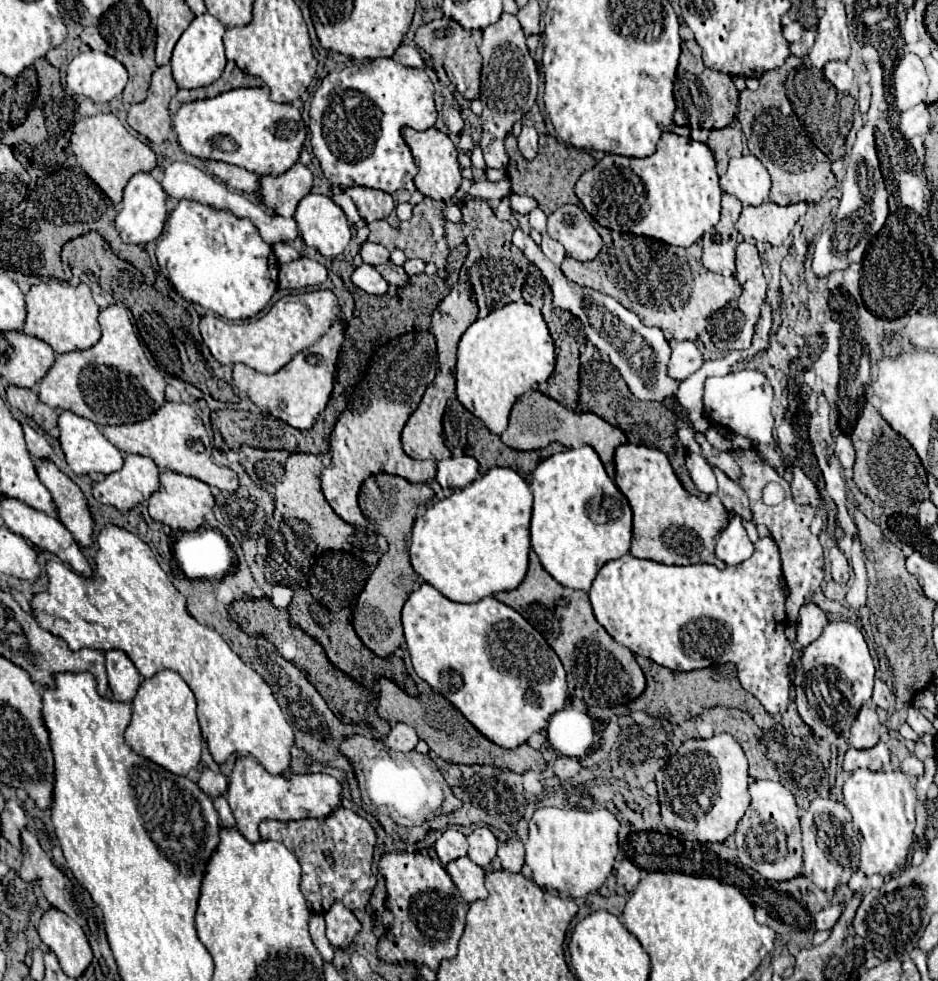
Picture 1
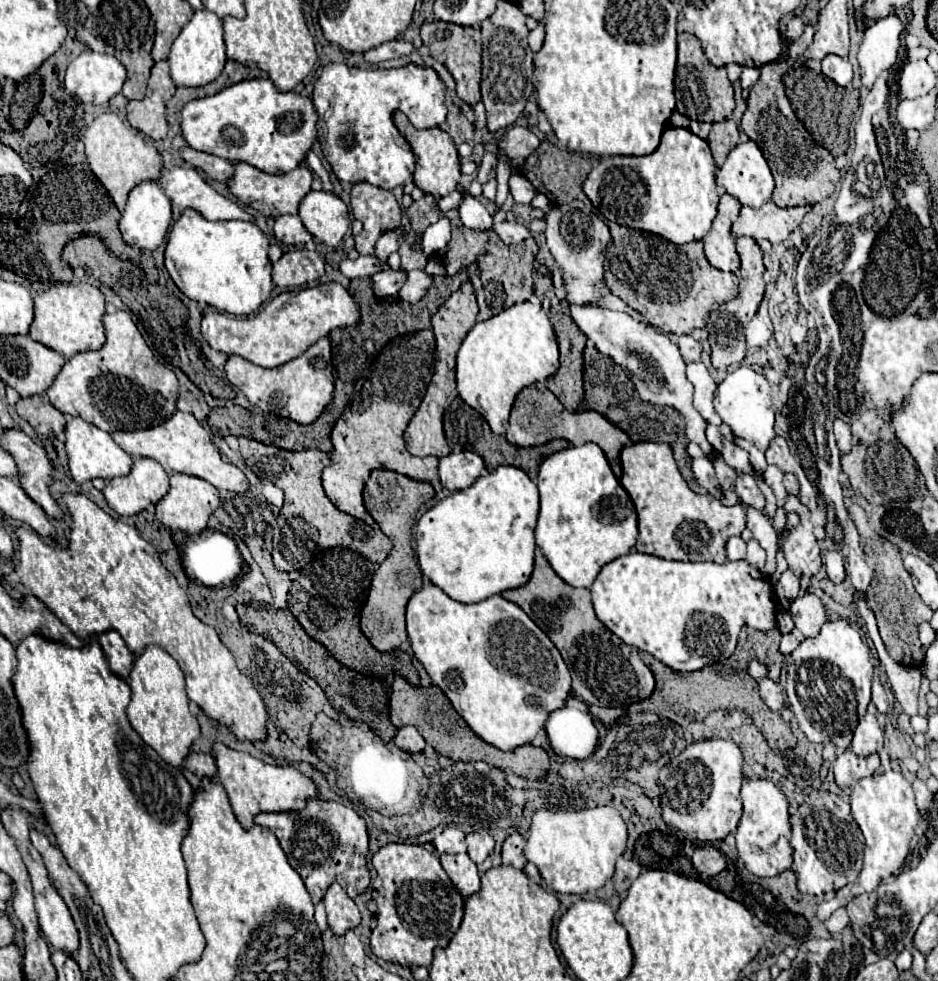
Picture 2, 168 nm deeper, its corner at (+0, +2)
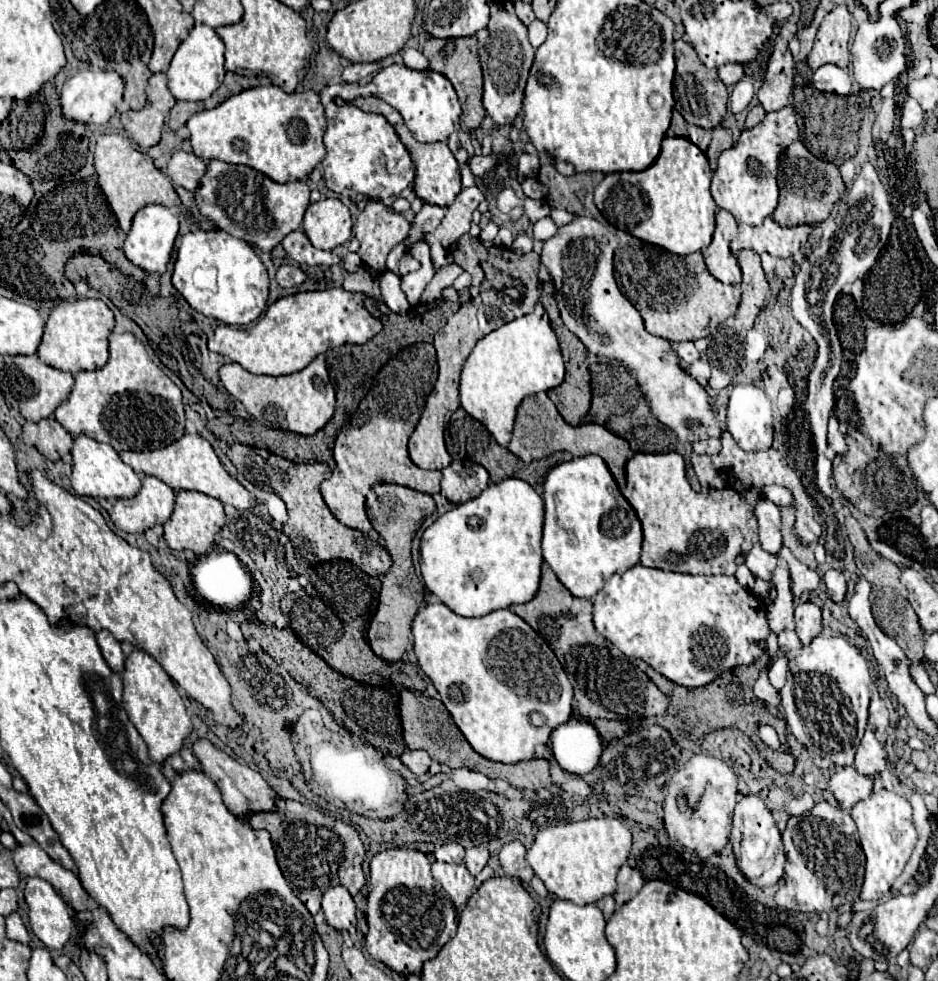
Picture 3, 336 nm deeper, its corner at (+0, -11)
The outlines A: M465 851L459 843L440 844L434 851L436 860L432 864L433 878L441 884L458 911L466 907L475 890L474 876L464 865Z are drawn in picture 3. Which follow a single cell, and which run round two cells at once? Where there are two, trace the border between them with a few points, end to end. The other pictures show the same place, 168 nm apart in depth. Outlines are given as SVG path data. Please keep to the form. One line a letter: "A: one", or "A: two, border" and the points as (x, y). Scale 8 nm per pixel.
A: two, border (435, 860), (449, 862), (463, 864)

